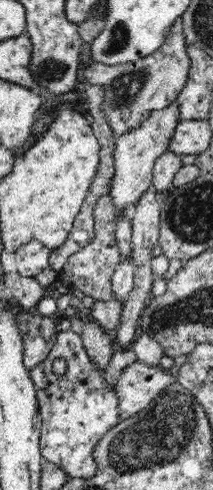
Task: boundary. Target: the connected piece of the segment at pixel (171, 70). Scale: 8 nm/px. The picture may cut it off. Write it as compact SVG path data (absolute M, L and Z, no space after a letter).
M183 17L176 18L176 23L167 33L164 45L150 56L142 56L138 60L126 64L106 66L92 62L84 69L84 76L90 84L97 84L104 89L102 114L106 116L114 134L122 136L142 124L142 120L152 111L162 110L177 99L179 92L187 81L189 58L184 35Z

